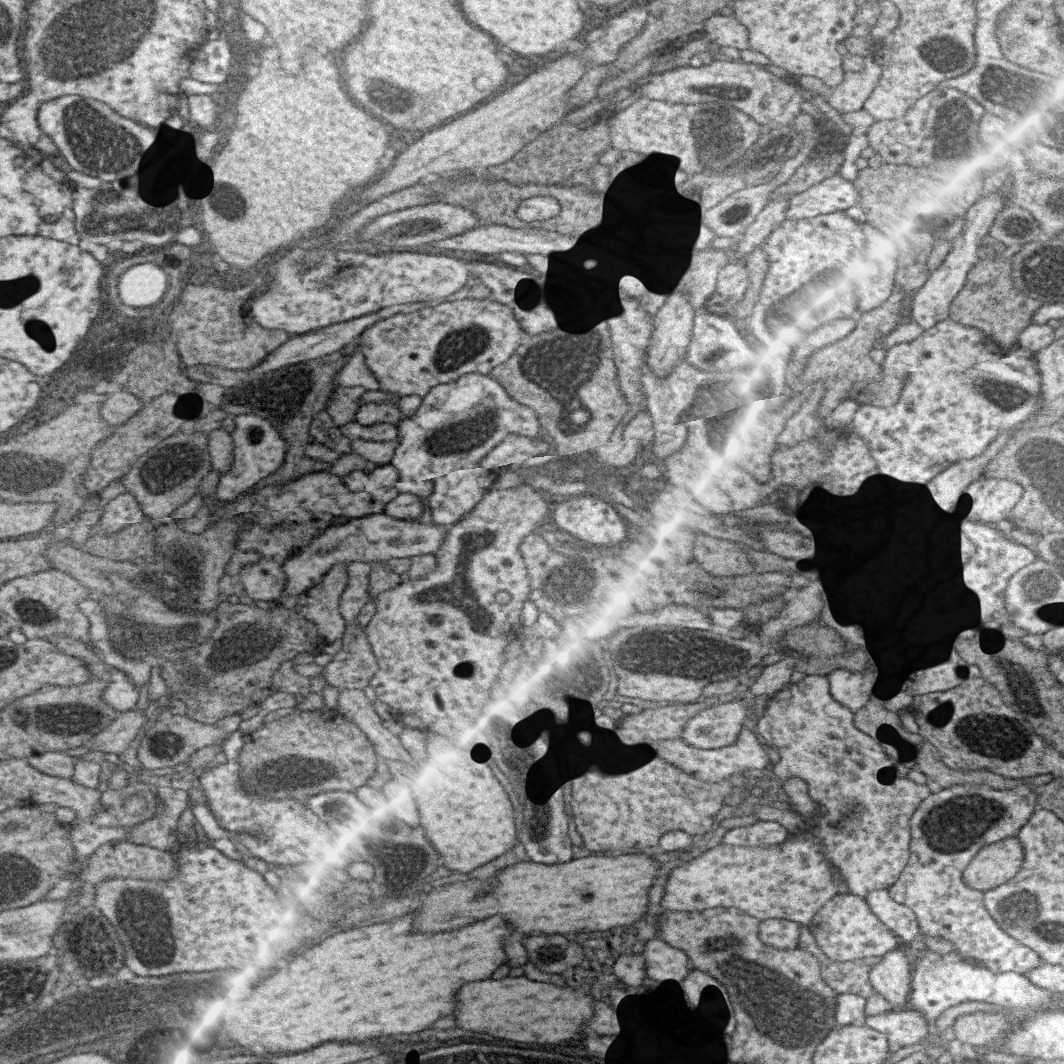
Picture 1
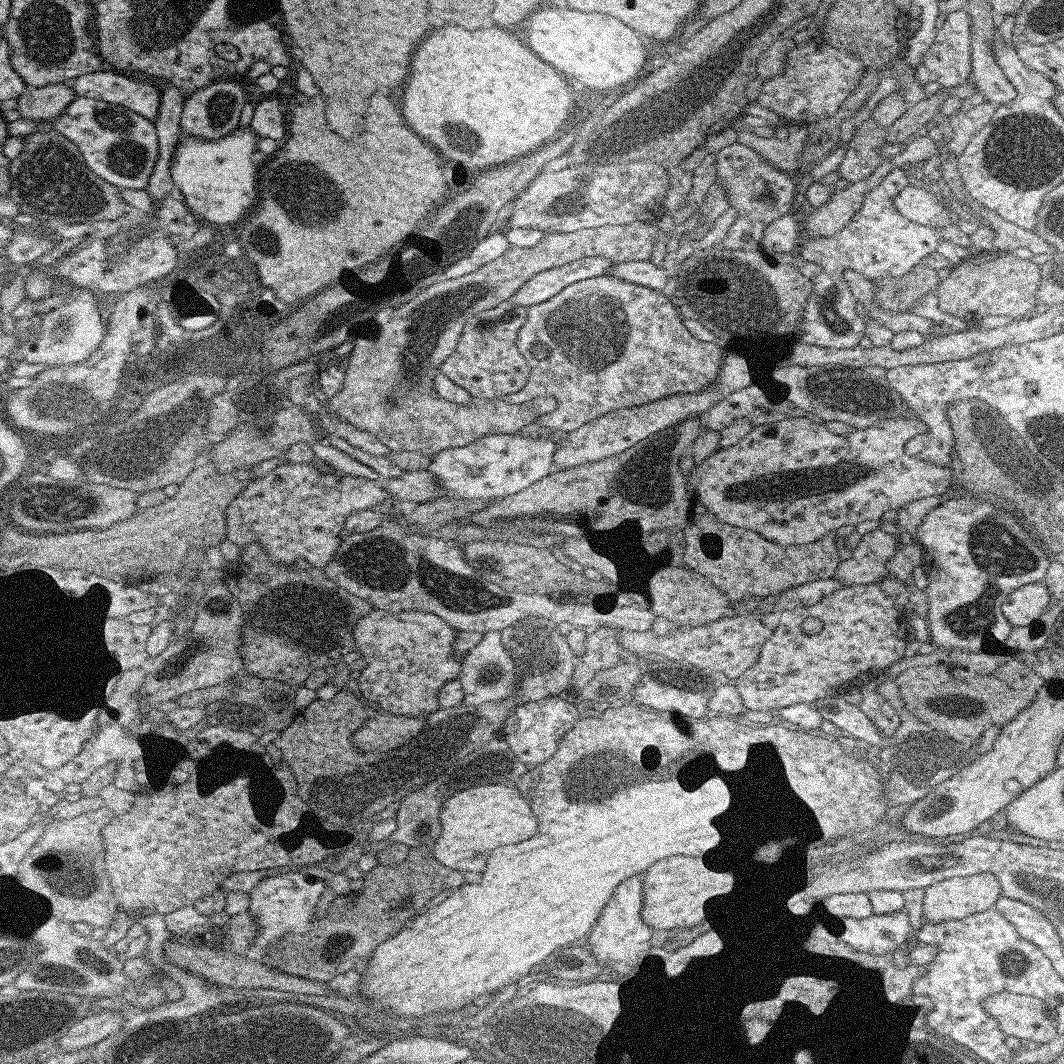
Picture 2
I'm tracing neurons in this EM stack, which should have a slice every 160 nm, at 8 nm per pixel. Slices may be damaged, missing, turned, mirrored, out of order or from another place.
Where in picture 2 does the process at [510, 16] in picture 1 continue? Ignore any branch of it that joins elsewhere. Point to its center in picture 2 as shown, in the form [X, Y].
[595, 48]

